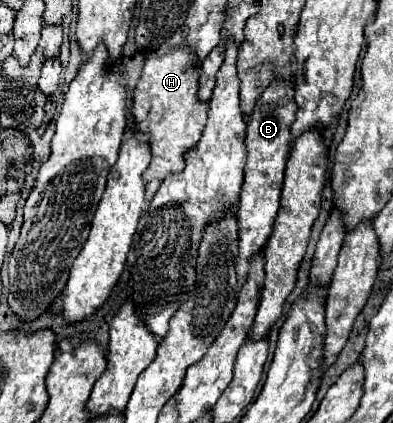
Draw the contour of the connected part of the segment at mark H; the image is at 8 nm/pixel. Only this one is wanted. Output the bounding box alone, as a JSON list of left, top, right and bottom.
[132,48,208,182]

